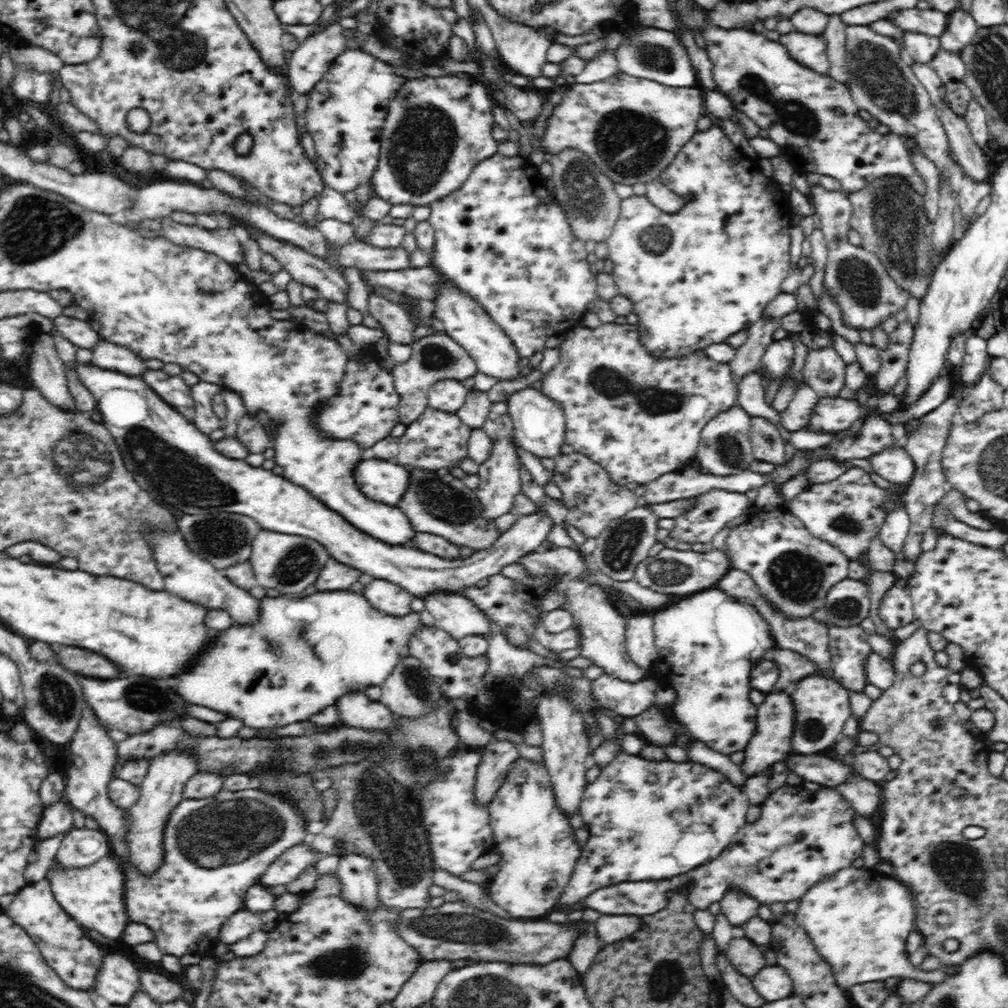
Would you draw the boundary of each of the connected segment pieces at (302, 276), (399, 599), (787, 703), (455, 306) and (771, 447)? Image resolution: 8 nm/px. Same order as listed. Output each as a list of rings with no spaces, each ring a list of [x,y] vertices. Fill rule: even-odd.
[[[246,225],[245,228],[248,231],[249,238],[253,238],[253,240],[258,243],[258,246],[263,253],[272,254],[272,256],[280,263],[280,266],[291,274],[293,281],[302,285],[308,285],[308,287],[313,287],[318,291],[319,296],[322,299],[337,303],[348,302],[346,294],[348,294],[350,288],[346,279],[344,279],[342,269],[334,270],[325,259],[314,256],[296,245],[260,233],[258,229],[254,229],[254,227],[250,227],[250,225]]]
[[[374,579],[365,586],[362,594],[376,610],[388,616],[406,617],[412,612],[410,602],[414,596],[387,580]]]
[[[790,690],[768,693],[765,699],[757,705],[757,727],[751,741],[746,745],[744,762],[741,764],[741,771],[747,779],[764,772],[774,762],[780,762],[791,752],[795,714],[789,692]]]
[[[440,275],[439,278],[442,279],[442,286],[440,292],[437,292],[437,297],[433,298],[432,304],[434,304],[433,316],[444,324],[443,332],[474,359],[478,372],[494,376],[499,381],[514,380],[520,374],[518,361],[521,356],[510,337],[490,318],[474,297],[460,291],[446,276]]]
[[[751,417],[750,440],[755,460],[775,465],[784,463],[784,439],[771,422],[762,417]]]

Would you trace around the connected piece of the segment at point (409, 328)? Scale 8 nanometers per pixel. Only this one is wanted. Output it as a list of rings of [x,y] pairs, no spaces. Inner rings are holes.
[[[371,293],[368,297],[370,314],[380,322],[388,332],[388,338],[396,344],[409,344],[414,342],[415,324],[401,304],[394,304],[378,293]]]

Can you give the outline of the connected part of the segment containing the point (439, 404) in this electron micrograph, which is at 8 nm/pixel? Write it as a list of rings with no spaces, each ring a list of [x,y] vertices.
[[[439,380],[428,390],[428,405],[442,412],[456,413],[462,408],[469,391],[459,380]]]

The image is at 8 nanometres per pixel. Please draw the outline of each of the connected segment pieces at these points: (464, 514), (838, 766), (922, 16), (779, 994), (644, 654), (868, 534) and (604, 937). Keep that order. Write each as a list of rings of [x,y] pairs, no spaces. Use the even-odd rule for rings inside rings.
[[[396,462],[410,475],[410,486],[402,496],[398,508],[408,516],[416,532],[428,532],[442,536],[458,547],[468,547],[474,551],[488,550],[500,536],[496,522],[486,521],[482,517],[482,503],[478,501],[476,491],[468,488],[446,469],[429,471],[410,467]]]
[[[796,753],[790,755],[785,762],[787,762],[789,772],[794,772],[803,778],[803,781],[814,782],[824,787],[837,788],[856,774],[852,766],[842,764],[822,754],[801,755]]]
[[[915,7],[890,12],[885,20],[904,32],[920,32],[939,38],[946,31],[949,16],[950,14],[938,10],[919,10]]]
[[[778,965],[761,968],[750,980],[758,995],[767,1002],[772,1003],[793,996],[793,981]]]
[[[649,610],[634,612],[627,620],[625,633],[628,656],[645,670],[650,668],[650,664],[653,664],[653,660],[658,656],[651,614]]]
[[[856,465],[833,482],[808,487],[794,500],[785,503],[784,509],[802,521],[812,536],[833,544],[850,560],[858,560],[862,554],[867,554],[870,541],[878,536],[888,516],[886,491],[874,484],[869,473]]]
[[[600,916],[596,922],[596,932],[601,944],[617,943],[640,930],[640,926],[640,916]]]

